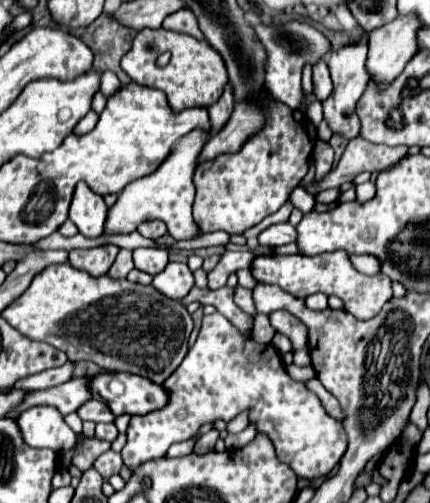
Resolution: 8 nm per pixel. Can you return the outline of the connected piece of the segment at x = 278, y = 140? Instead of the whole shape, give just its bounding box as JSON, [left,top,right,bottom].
[193,98,317,234]

